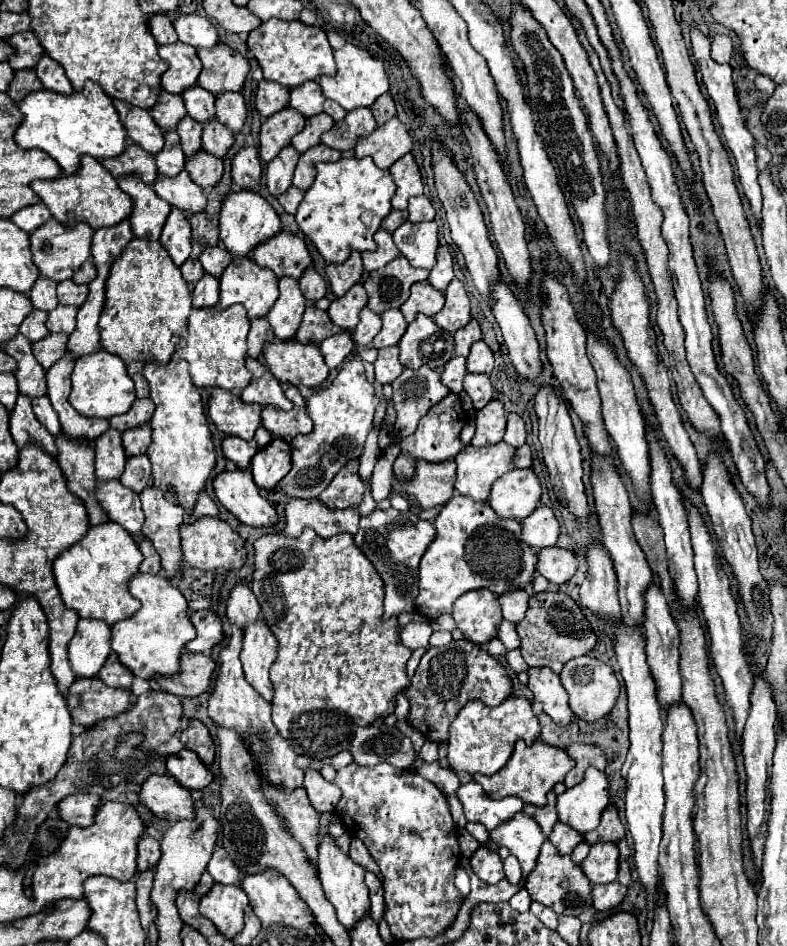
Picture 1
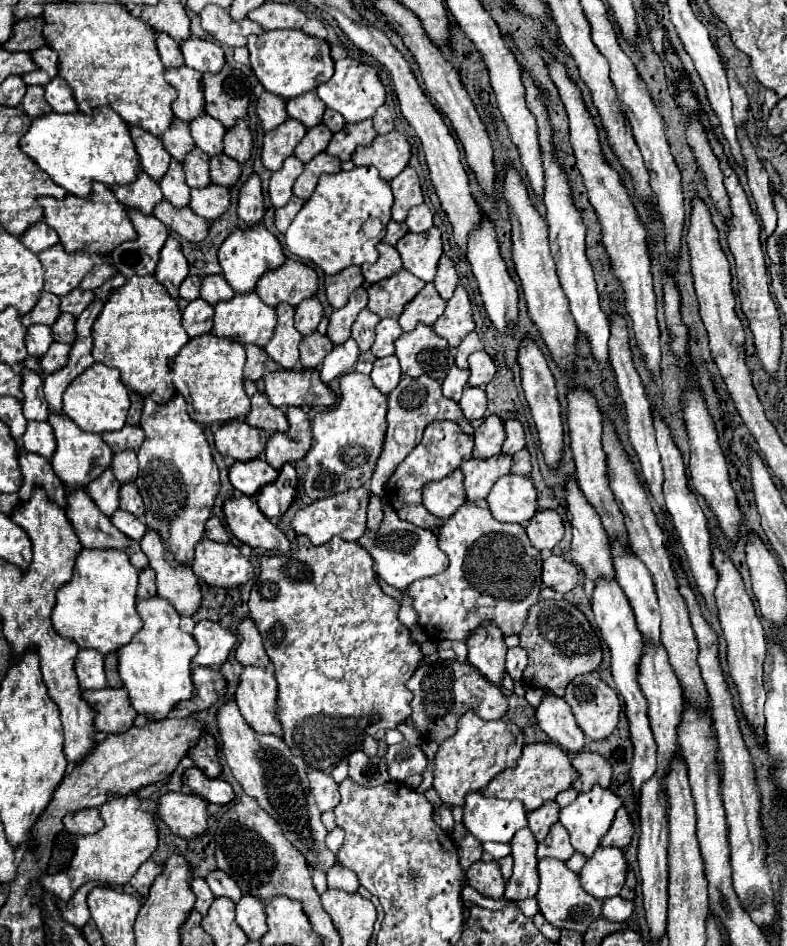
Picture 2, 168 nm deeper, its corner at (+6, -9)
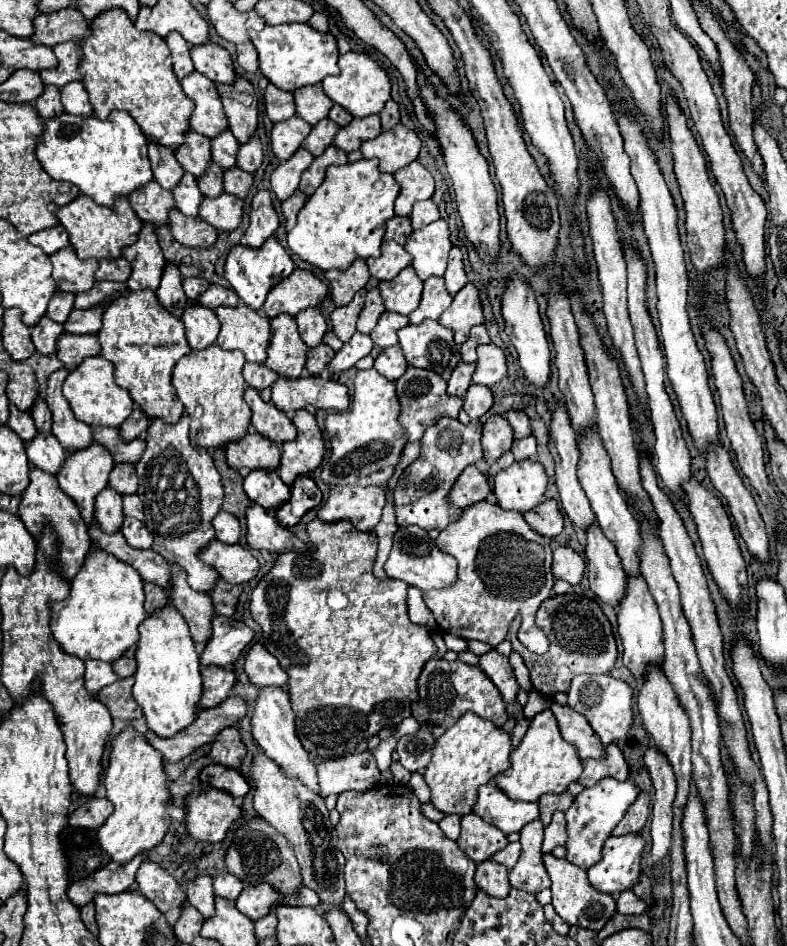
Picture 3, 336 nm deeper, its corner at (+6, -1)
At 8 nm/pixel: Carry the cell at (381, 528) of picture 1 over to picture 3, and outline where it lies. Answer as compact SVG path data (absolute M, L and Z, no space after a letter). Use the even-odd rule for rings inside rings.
M400 526L394 538L394 546L390 552L388 562L384 564L384 570L388 574L388 578L396 578L396 580L404 580L410 586L416 586L420 592L428 592L428 590L442 590L448 588L456 582L456 560L448 554L440 554L436 542L426 534L426 530L420 530L418 526Z

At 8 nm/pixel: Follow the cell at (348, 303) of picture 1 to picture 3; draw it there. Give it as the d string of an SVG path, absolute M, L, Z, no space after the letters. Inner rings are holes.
M360 290L356 292L356 296L352 298L350 304L342 306L342 308L336 308L330 316L332 320L332 328L334 328L334 334L342 340L342 342L348 342L352 338L352 334L356 332L356 320L360 316L360 310L364 306L364 296L366 296L366 290Z

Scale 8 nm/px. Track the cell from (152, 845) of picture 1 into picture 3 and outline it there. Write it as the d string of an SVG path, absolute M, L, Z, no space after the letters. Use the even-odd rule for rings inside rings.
M150 860L142 862L142 866L136 874L136 882L140 886L140 892L152 904L156 904L156 908L164 914L168 910L182 908L188 902L186 894L178 886L178 882L166 870L162 870L158 864L154 864Z

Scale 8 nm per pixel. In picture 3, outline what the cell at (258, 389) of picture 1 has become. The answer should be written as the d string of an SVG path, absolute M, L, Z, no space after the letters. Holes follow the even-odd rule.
M248 388L244 394L244 400L252 410L252 426L256 428L258 434L266 436L276 444L284 444L296 438L296 428L292 420L284 412L280 412L274 404L264 402L258 390Z

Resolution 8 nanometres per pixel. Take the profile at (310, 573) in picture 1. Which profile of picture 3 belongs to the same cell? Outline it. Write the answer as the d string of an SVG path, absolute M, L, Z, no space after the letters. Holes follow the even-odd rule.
M338 520L334 524L310 524L308 530L314 530L314 534L310 534L316 552L310 554L310 558L300 558L300 554L282 554L276 562L276 566L258 582L258 586L252 592L252 602L250 602L250 612L252 618L260 624L262 628L262 644L264 648L278 658L282 670L290 676L288 688L290 688L290 702L292 702L292 710L296 712L296 732L300 742L304 744L304 748L310 754L316 754L320 758L340 758L344 754L348 754L350 750L354 750L362 740L368 740L372 736L376 736L382 728L386 726L396 726L400 724L404 718L408 718L412 714L410 706L412 702L416 702L418 698L418 676L424 668L424 664L436 654L436 646L434 640L430 636L430 630L422 624L414 624L408 618L408 606L406 606L406 596L408 596L408 584L400 582L400 580L380 580L372 574L372 566L376 560L376 552L378 552L378 542L374 532L362 532L358 528L354 528L354 524L350 520Z

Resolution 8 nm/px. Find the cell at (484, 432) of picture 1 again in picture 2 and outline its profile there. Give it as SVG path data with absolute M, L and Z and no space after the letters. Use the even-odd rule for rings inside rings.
M494 414L486 416L482 426L474 430L474 458L484 460L488 456L500 454L504 438L504 422Z

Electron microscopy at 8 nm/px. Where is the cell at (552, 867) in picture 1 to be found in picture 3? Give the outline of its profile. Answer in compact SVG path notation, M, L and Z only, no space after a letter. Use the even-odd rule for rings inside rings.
M544 854L544 866L550 874L552 880L552 906L558 912L558 916L562 920L566 920L568 924L578 924L582 928L588 930L602 930L604 924L614 916L616 912L616 900L612 894L604 894L600 890L596 890L586 876L586 870L582 870L580 866L570 864L566 858L554 858L552 854Z

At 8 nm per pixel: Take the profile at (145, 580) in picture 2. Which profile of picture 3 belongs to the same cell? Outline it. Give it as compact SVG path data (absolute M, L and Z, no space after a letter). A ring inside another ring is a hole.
M144 584L144 594L146 594L146 612L148 616L154 614L158 608L164 608L166 602L168 602L168 596L164 590L160 590L158 586L152 586L152 584Z

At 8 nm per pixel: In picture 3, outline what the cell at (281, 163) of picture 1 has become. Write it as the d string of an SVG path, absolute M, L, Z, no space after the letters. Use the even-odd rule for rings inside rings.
M300 148L290 160L282 162L274 172L272 172L272 190L278 200L286 200L292 196L292 192L298 188L302 172L312 164L314 156Z

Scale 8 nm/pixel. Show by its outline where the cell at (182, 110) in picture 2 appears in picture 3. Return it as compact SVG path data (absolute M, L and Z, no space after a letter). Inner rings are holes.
M192 72L180 84L186 96L196 104L194 114L190 118L194 132L206 138L216 138L224 130L228 130L228 122L214 82L208 82L208 78L204 78L202 74Z

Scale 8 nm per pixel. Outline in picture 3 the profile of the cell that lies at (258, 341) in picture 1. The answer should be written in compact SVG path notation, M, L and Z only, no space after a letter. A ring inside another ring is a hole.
M252 362L244 364L242 376L244 376L246 384L258 392L264 388L270 388L278 380L278 374L272 374L272 370L268 370L266 366L256 366Z

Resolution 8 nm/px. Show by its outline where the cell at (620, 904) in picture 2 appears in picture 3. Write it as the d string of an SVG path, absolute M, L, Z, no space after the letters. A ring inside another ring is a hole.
M624 890L622 894L618 894L616 902L620 914L642 914L646 910L646 904L632 890Z

